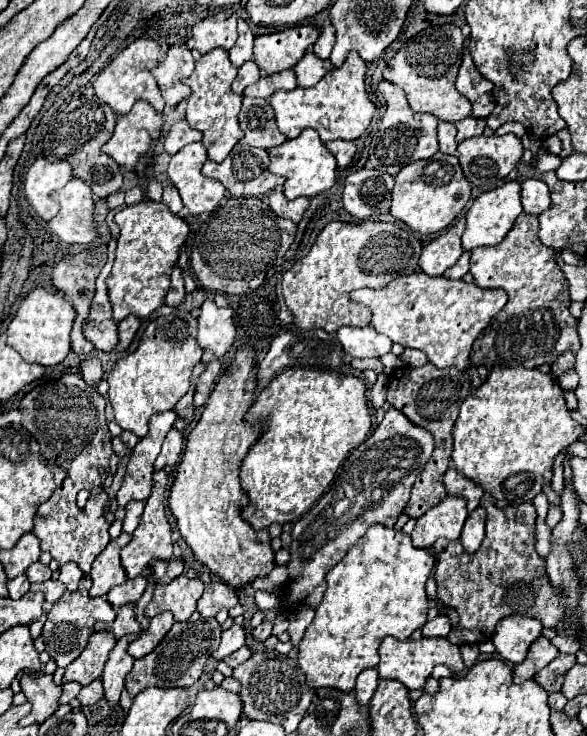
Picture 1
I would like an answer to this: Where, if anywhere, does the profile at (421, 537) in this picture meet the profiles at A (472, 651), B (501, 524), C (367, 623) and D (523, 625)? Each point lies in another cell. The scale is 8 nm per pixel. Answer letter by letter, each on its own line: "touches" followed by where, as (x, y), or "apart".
A: apart
B: touches (445, 538)
C: touches (414, 545)
D: apart

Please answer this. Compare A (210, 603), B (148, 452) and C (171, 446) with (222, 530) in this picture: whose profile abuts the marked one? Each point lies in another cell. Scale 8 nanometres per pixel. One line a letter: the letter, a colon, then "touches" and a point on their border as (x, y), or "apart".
A: touches (224, 581)
B: apart
C: touches (181, 454)

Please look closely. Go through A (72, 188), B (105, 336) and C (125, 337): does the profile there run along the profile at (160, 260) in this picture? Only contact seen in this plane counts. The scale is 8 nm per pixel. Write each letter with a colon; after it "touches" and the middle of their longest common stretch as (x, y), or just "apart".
A: apart
B: touches (106, 285)
C: touches (129, 315)

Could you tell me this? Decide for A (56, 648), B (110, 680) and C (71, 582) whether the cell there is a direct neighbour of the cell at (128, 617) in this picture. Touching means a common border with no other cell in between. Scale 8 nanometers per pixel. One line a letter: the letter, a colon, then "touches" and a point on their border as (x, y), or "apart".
A: touches (106, 623)
B: touches (128, 634)
C: apart

